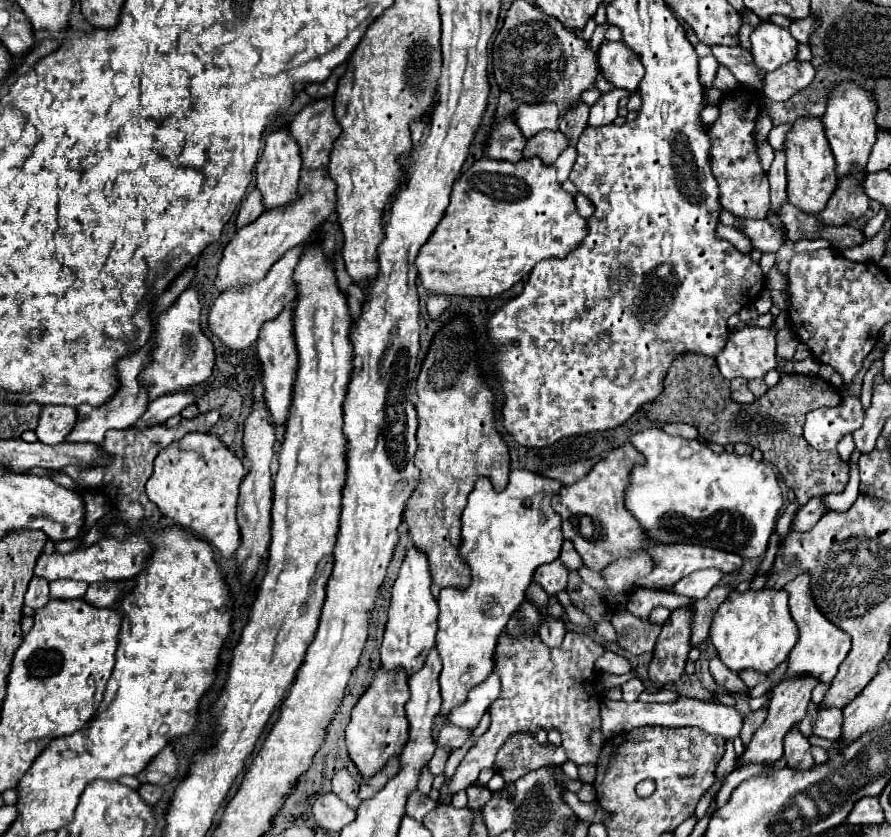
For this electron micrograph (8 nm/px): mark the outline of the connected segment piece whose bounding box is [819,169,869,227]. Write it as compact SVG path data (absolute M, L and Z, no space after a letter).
M865 169L839 179L839 187L831 195L827 207L819 213L819 219L823 225L839 227L849 223L851 219L861 217L867 211L869 197L859 187L859 181L863 175L865 175Z

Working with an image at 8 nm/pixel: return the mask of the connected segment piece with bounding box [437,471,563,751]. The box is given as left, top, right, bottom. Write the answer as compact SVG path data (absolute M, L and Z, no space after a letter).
M511 471L509 485L503 491L495 491L489 477L479 477L467 499L461 515L459 555L471 569L471 585L467 589L445 587L437 597L437 651L443 659L439 683L443 697L441 713L445 717L439 731L439 745L451 751L461 747L471 735L469 729L449 725L447 715L451 707L465 701L467 691L489 675L497 637L513 611L525 601L525 591L533 581L535 569L559 557L563 545L561 517L551 507L551 497L559 487L559 481L537 473Z

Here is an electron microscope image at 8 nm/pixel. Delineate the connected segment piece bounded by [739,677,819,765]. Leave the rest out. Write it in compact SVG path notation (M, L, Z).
M799 677L799 681L781 681L773 693L771 693L771 701L767 705L767 719L763 721L763 725L757 729L757 733L753 735L751 743L747 745L747 749L743 751L743 755L739 757L739 765L747 765L747 763L775 763L783 757L783 737L785 733L797 725L807 711L807 705L811 701L811 691L819 681L811 681L811 677Z

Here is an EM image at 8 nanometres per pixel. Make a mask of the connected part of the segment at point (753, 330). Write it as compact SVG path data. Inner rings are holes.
M781 312L777 317L774 327L741 327L729 331L727 345L721 349L721 353L715 357L717 367L725 379L745 377L745 379L757 379L763 377L767 371L776 367L776 334L778 331L788 328L788 314Z

